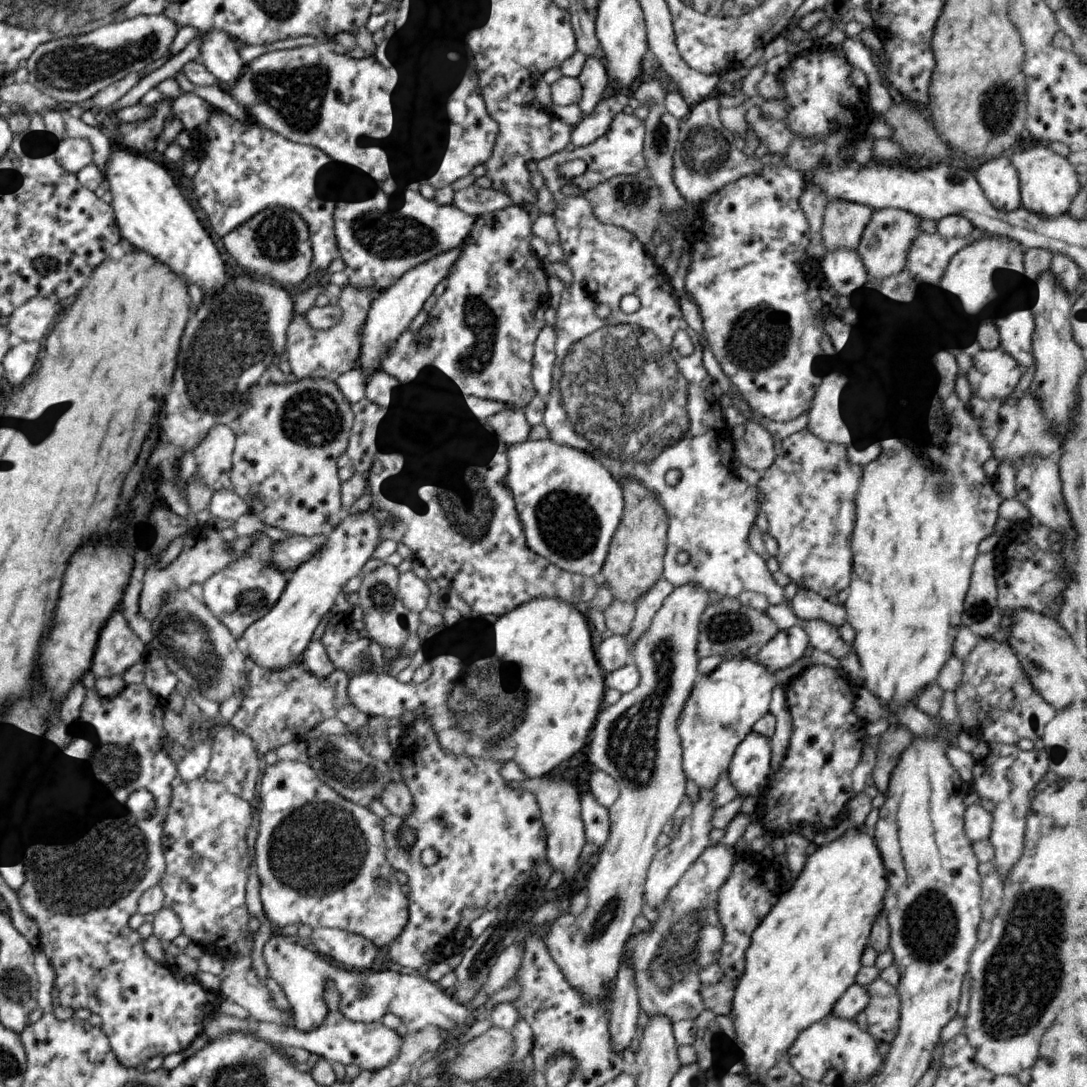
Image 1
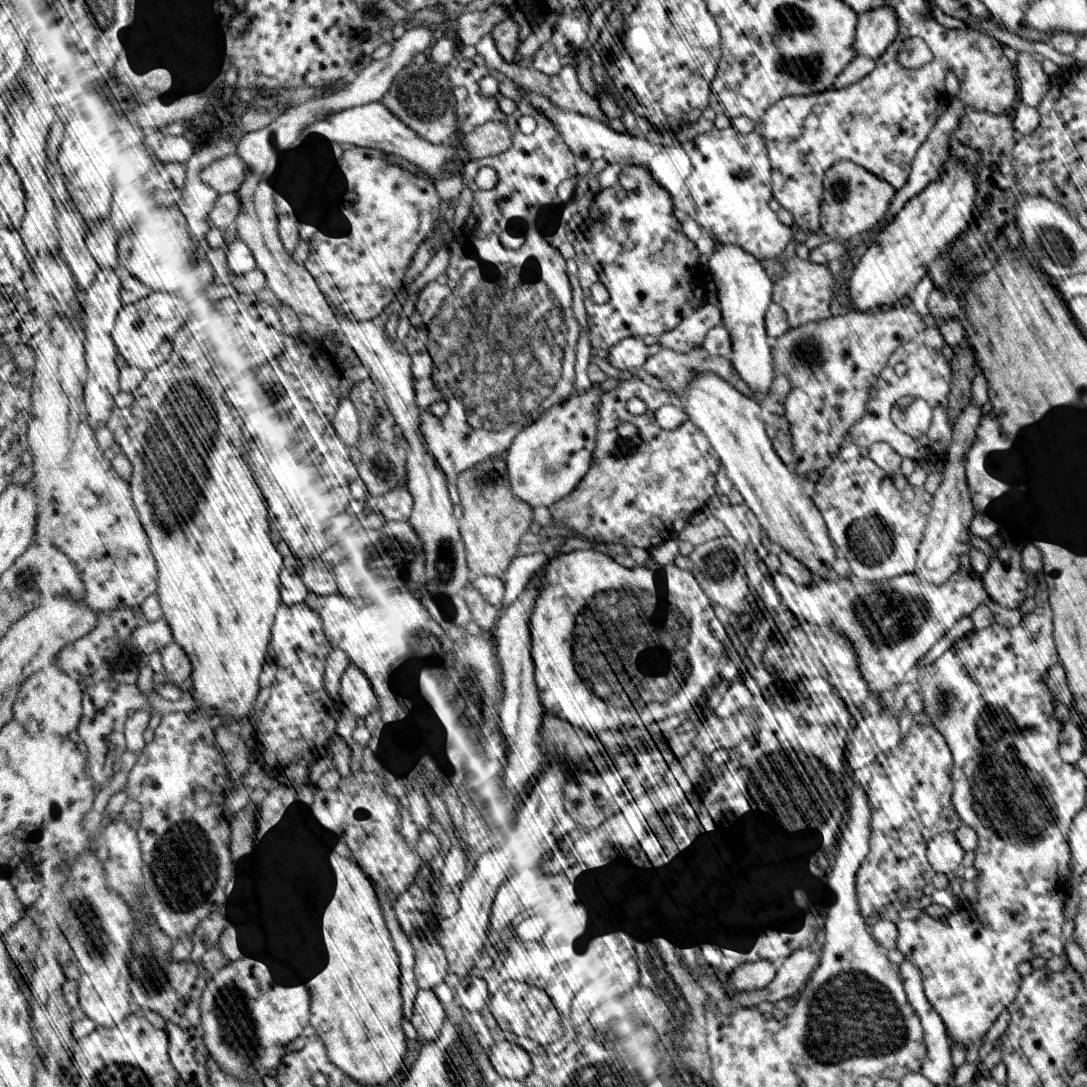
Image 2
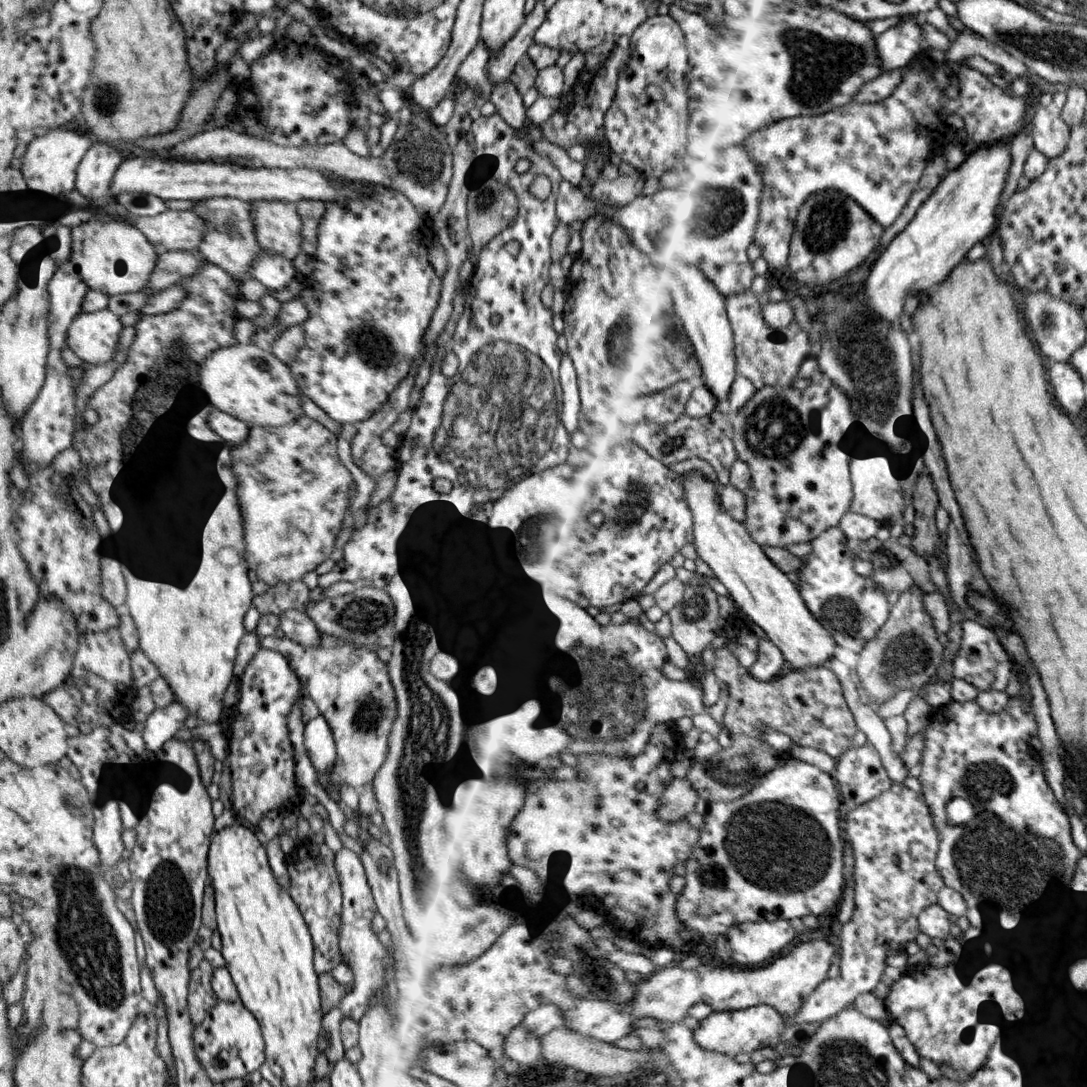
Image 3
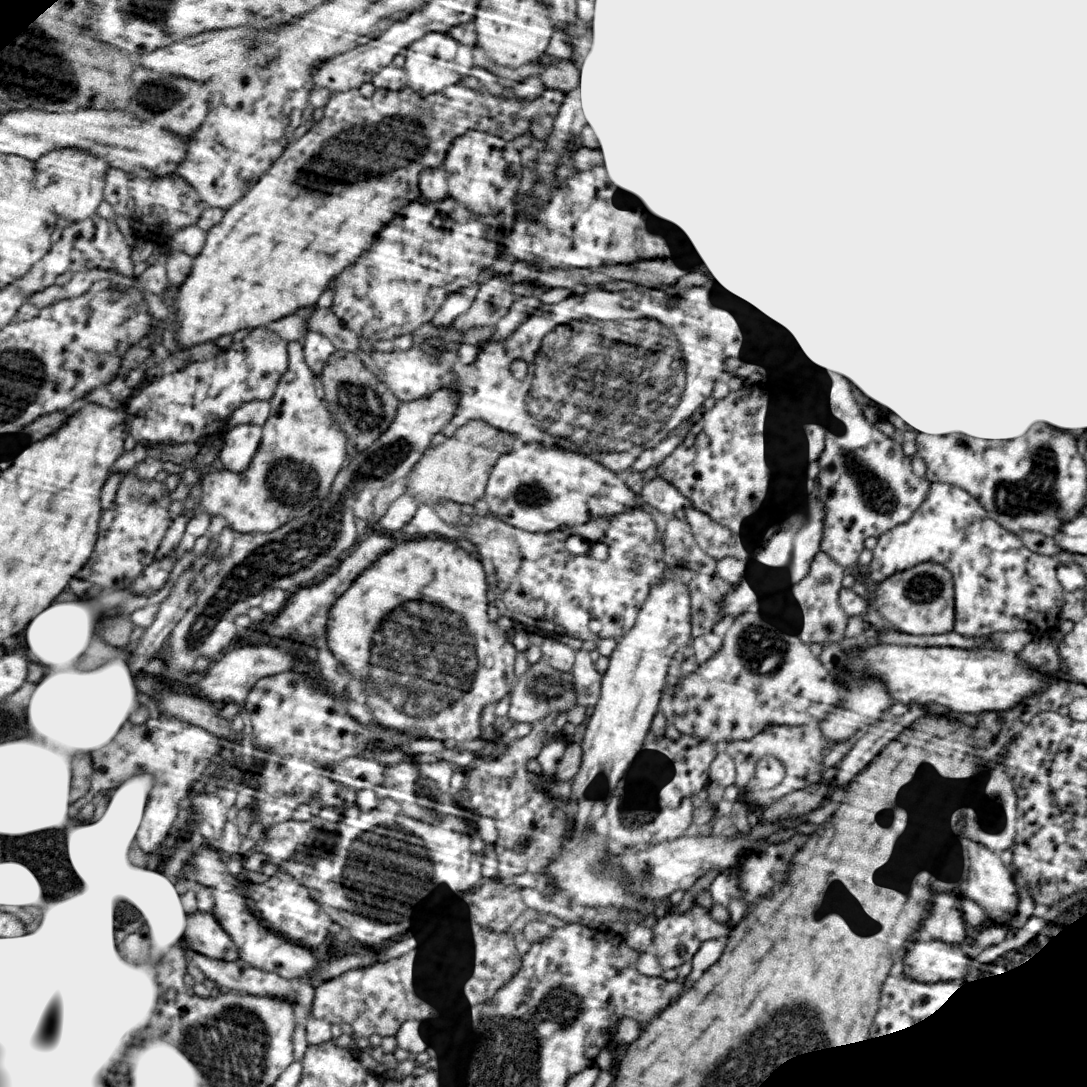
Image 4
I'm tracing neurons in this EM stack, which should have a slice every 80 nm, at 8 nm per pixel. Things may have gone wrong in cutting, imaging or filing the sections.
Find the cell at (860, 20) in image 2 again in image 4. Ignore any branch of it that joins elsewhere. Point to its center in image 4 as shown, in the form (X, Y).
(1084, 535)

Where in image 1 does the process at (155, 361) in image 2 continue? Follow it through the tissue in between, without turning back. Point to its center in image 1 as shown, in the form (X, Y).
(993, 374)

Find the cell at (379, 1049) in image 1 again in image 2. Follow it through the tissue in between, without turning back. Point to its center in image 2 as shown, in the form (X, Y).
(746, 977)

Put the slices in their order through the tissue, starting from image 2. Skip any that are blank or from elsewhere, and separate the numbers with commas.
2, 4, 3, 1

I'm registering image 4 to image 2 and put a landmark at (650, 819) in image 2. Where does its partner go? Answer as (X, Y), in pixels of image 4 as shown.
(288, 767)

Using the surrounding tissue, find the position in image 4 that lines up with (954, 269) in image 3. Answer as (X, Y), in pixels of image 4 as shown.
(969, 711)

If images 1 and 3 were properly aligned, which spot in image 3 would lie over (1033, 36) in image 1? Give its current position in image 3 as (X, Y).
(76, 18)

